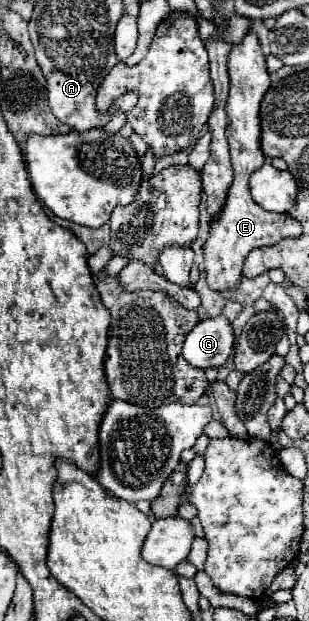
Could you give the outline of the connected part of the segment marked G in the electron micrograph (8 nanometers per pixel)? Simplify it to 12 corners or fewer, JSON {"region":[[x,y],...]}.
{"region":[[224,317],[200,321],[184,341],[184,359],[222,367],[234,349]]}

